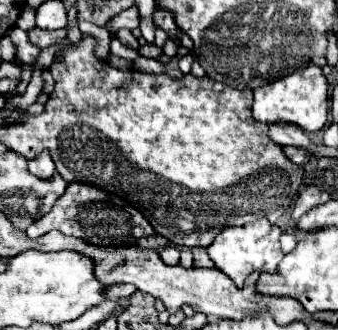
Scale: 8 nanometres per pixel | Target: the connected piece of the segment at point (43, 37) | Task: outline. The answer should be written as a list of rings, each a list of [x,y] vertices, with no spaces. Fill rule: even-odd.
[[[33,27],[31,31],[27,31],[27,35],[29,35],[29,41],[31,41],[35,47],[49,47],[49,45],[53,45],[57,39],[65,37],[65,35],[67,35],[67,29],[47,33],[47,31],[39,29],[39,27]]]

